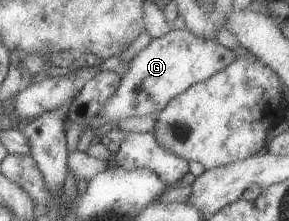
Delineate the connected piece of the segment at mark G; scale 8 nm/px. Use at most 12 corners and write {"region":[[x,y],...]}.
{"region":[[173,29],[131,61],[85,128],[163,111],[237,59],[213,39]]}

